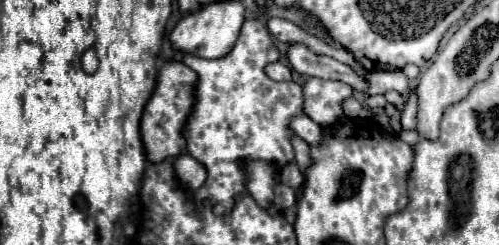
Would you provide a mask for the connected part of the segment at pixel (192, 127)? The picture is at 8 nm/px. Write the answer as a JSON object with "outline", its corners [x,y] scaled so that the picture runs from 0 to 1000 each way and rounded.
{"outline":[[[515,78],[487,94],[467,200],[451,233],[407,241],[383,216],[367,233],[367,257],[383,273],[399,314],[391,339],[391,420],[371,494],[367,559],[375,576],[375,624],[387,649],[395,649],[415,698],[411,747],[395,780],[383,780],[383,788],[399,820],[419,820],[431,878],[459,878],[463,853],[471,845],[475,804],[499,788],[495,780],[495,665],[539,657],[551,673],[555,698],[563,698],[575,665],[591,657],[591,616],[583,592],[591,535],[583,527],[583,486],[595,469],[607,469],[607,355],[591,331],[559,339],[531,306],[531,273],[559,241],[563,241],[563,216],[555,184],[547,176],[535,110]]]}

